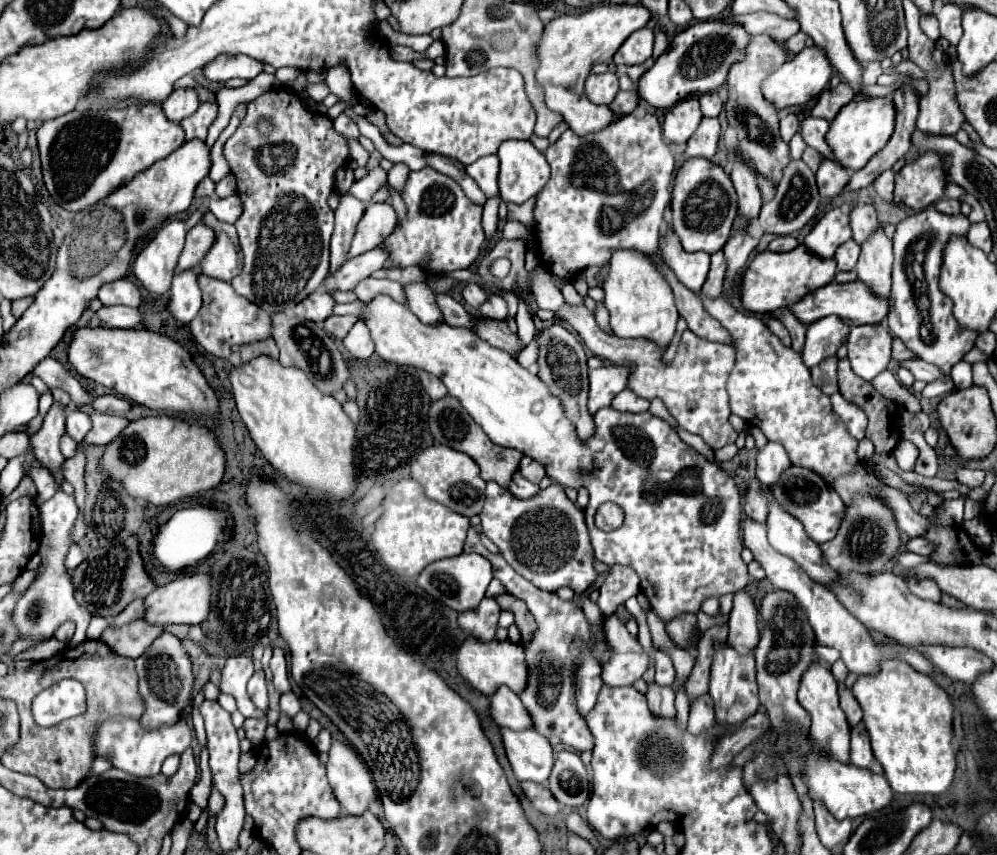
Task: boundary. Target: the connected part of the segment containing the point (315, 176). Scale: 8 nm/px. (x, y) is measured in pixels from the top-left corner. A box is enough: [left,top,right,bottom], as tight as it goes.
[224,90,348,314]

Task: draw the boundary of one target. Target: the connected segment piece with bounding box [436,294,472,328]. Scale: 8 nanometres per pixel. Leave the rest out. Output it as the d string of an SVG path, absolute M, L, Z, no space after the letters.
M438 294L436 302L438 302L438 308L442 310L442 316L444 316L446 324L450 324L450 326L468 326L470 328L470 324L472 324L472 322L468 322L470 312L462 304L458 304L452 296Z

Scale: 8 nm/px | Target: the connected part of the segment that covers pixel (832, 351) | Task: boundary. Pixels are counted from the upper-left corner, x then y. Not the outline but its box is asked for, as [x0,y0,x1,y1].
[802,316,850,368]

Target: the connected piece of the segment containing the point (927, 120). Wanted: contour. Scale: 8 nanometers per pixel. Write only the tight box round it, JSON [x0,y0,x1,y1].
[886,60,966,136]

